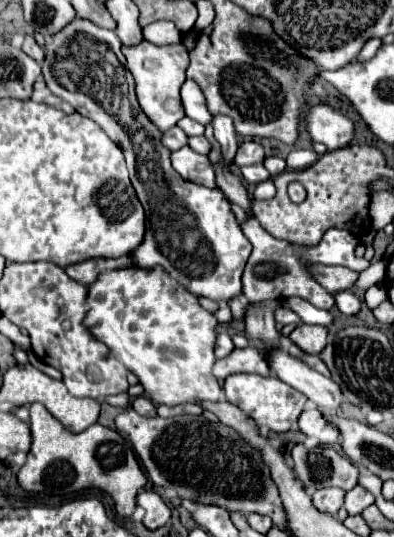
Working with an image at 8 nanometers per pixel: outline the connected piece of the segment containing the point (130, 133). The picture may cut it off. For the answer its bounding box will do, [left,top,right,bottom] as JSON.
[43,17,251,303]

